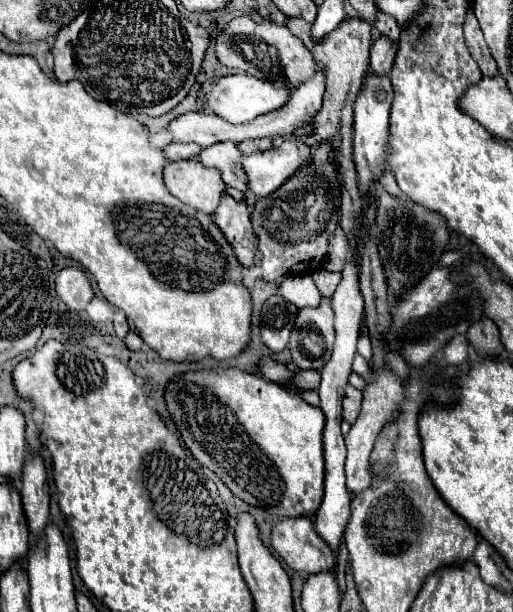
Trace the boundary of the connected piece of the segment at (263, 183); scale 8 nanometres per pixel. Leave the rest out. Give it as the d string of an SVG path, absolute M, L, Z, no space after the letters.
M284 141L280 147L242 157L242 167L250 179L248 187L260 197L274 193L308 163L312 163L312 157L304 155L296 141Z

